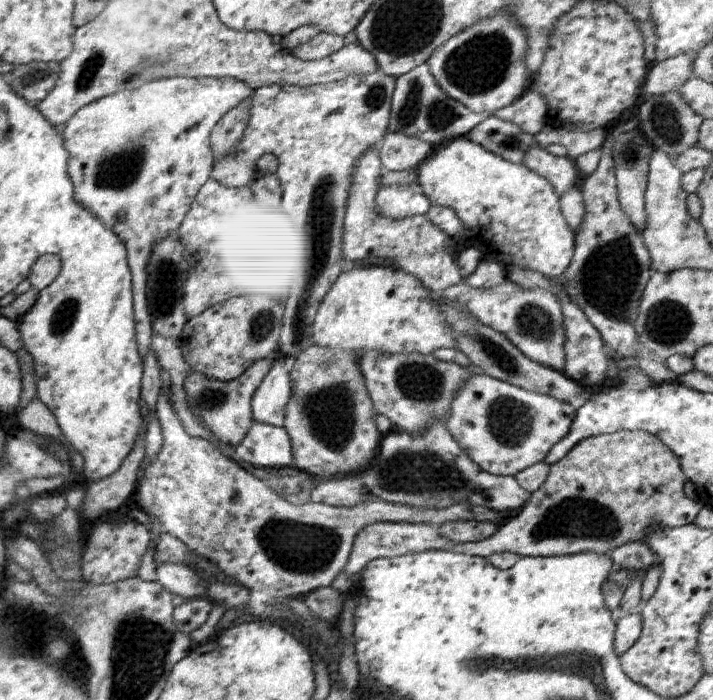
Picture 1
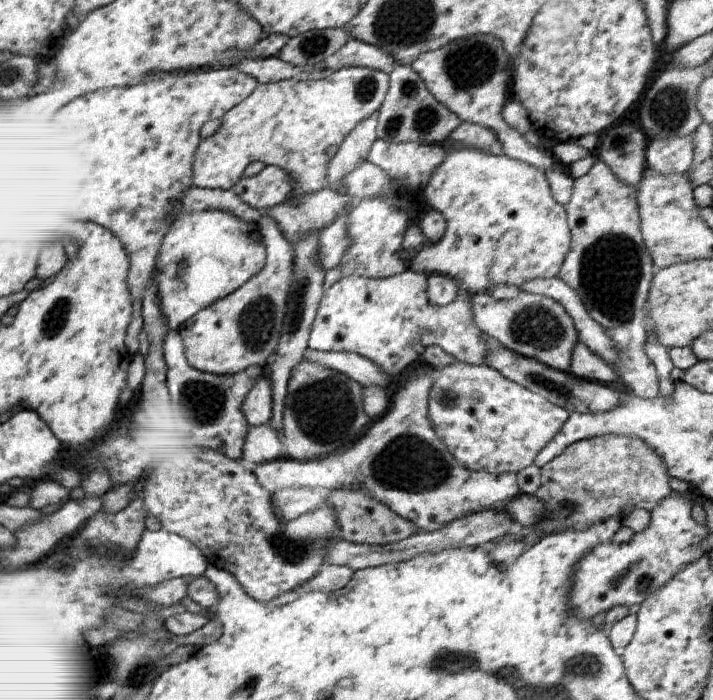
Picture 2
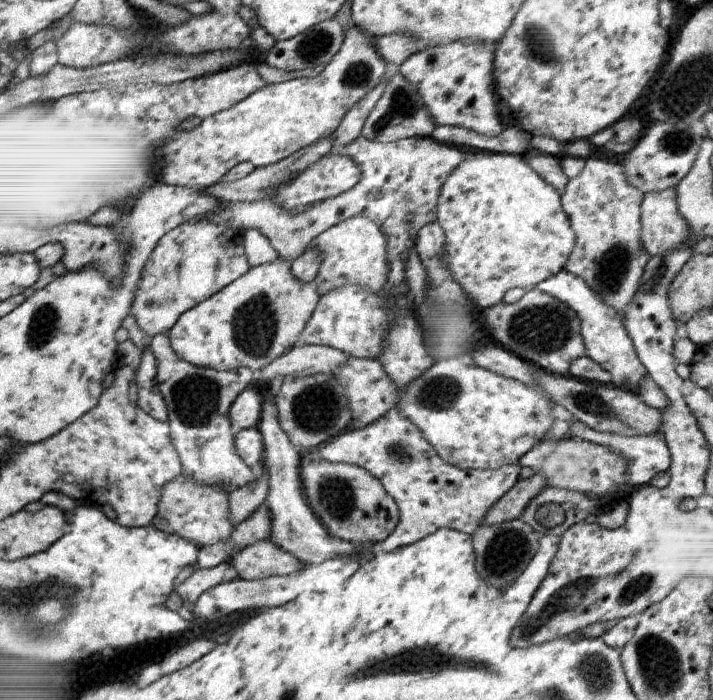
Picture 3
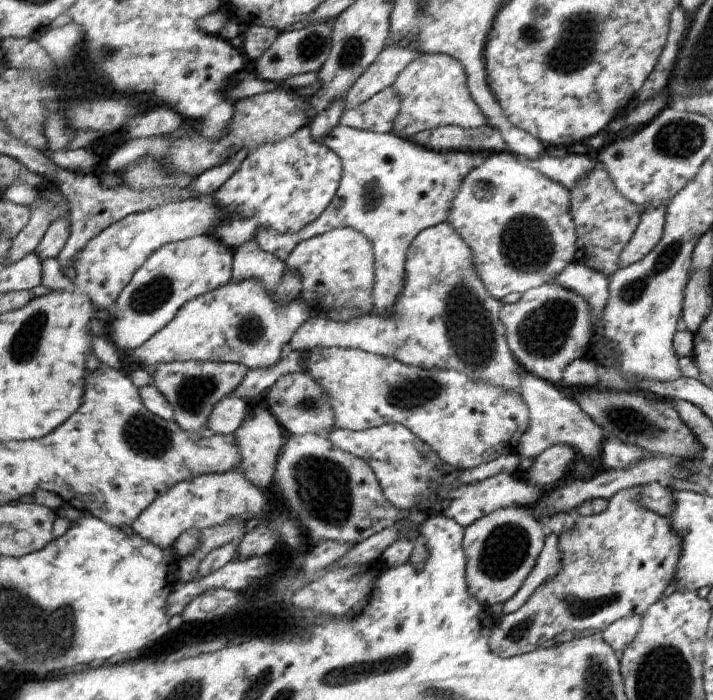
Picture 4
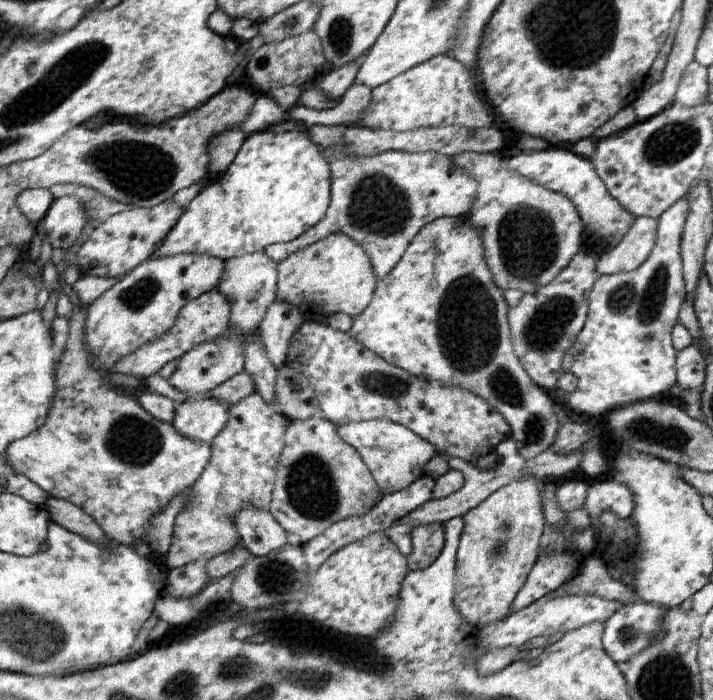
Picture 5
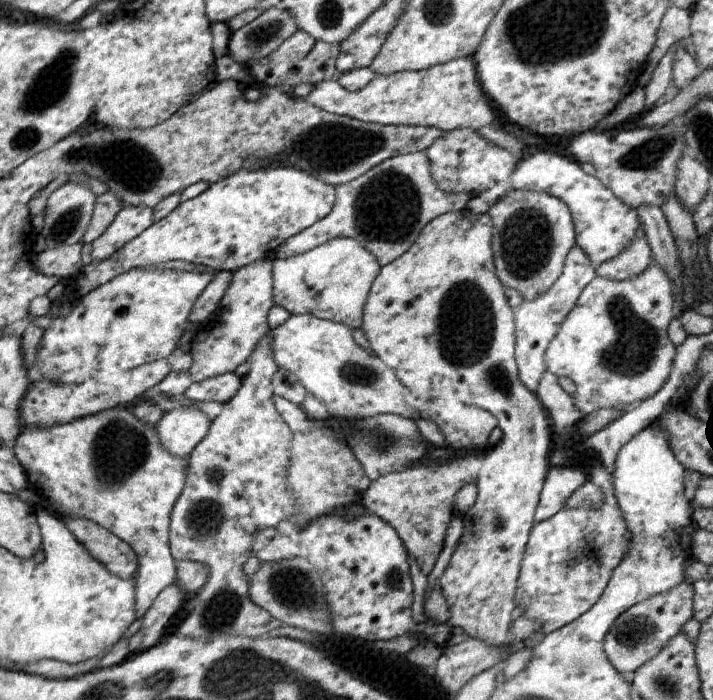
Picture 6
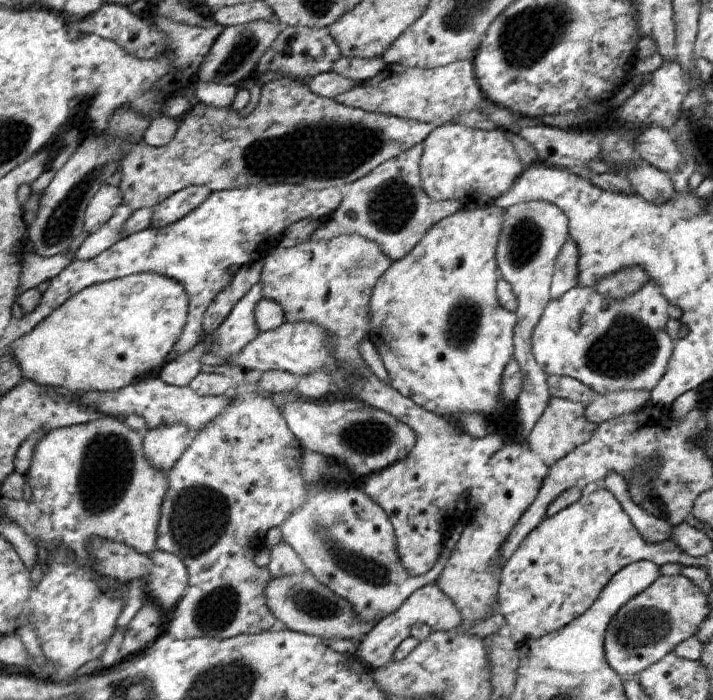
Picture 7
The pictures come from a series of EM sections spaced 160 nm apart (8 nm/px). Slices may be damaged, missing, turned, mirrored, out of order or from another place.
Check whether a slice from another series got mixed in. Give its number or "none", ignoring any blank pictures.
none

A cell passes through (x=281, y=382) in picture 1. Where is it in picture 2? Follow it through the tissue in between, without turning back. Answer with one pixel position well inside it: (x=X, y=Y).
(x=260, y=406)

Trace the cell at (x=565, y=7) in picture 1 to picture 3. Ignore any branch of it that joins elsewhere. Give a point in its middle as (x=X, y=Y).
(x=480, y=6)

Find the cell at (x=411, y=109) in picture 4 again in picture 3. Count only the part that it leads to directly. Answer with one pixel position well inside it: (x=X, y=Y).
(x=454, y=80)

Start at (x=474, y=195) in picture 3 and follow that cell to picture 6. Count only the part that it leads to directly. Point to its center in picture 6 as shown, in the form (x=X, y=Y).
(x=533, y=232)

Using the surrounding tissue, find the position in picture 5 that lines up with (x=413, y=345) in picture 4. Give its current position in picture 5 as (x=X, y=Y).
(x=413, y=345)

